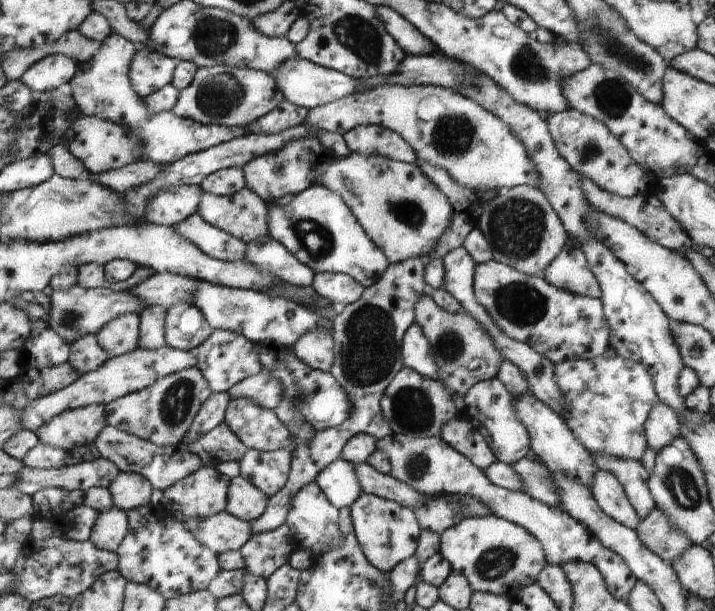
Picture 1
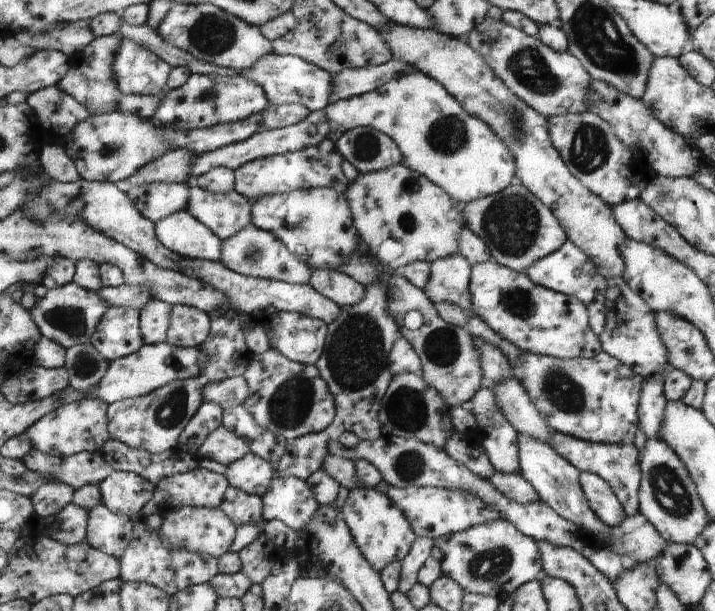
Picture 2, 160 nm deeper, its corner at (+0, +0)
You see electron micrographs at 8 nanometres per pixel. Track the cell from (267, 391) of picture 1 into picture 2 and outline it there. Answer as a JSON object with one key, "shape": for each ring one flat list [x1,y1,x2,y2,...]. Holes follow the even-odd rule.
{"shape":[[242,375,206,383,202,392,204,402,217,404,224,411,242,405,244,401,248,401,250,394,250,386]]}

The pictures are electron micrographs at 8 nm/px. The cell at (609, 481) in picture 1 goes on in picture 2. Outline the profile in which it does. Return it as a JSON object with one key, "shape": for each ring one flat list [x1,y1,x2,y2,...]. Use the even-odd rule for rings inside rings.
{"shape":[[581,471,578,482,589,507,607,527,617,527,626,521,622,502,601,476]]}

